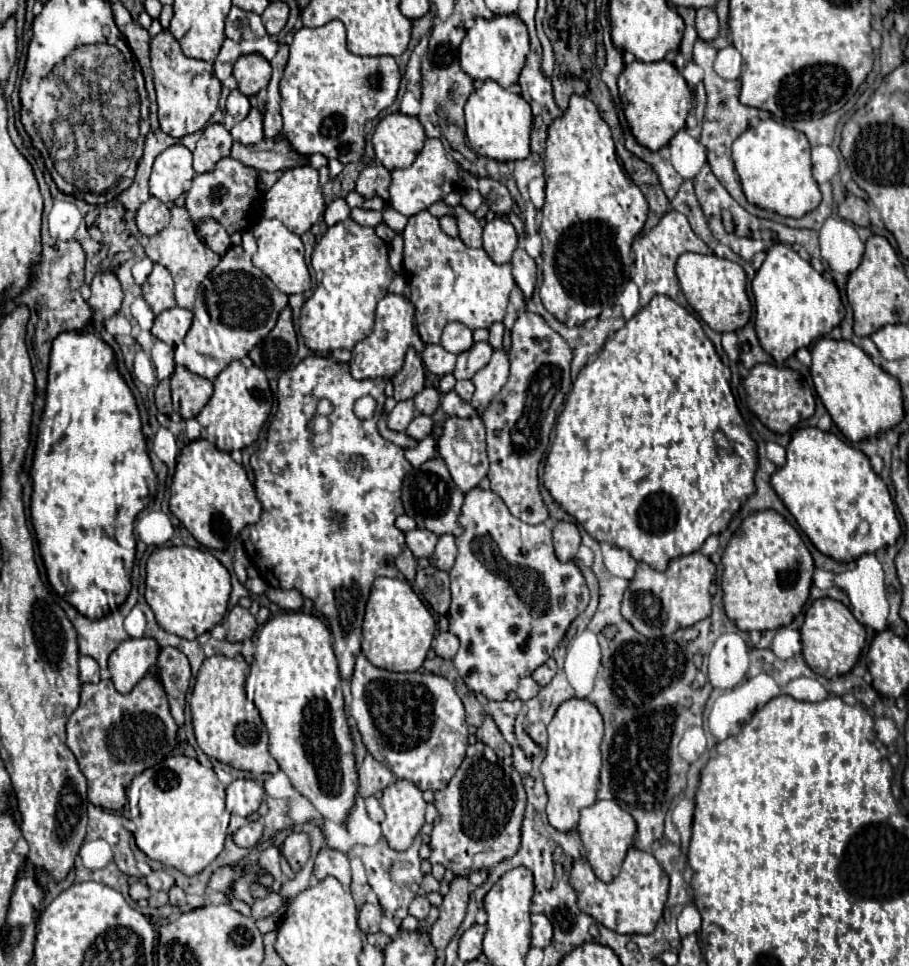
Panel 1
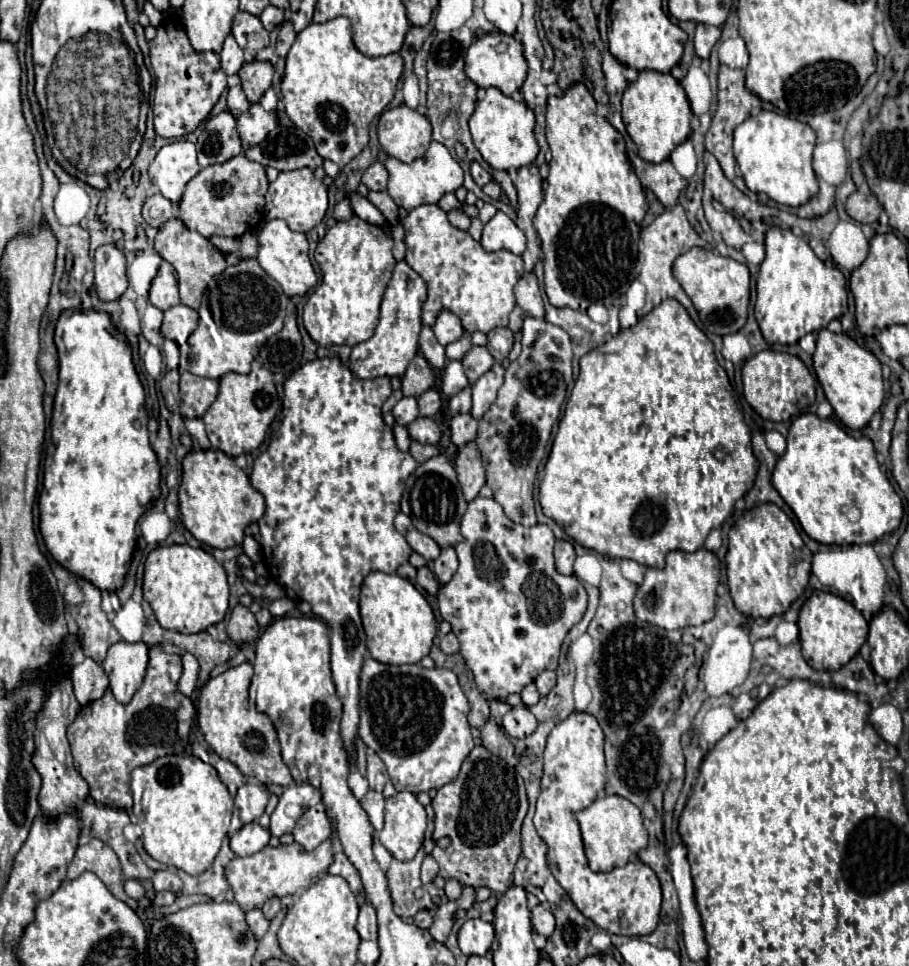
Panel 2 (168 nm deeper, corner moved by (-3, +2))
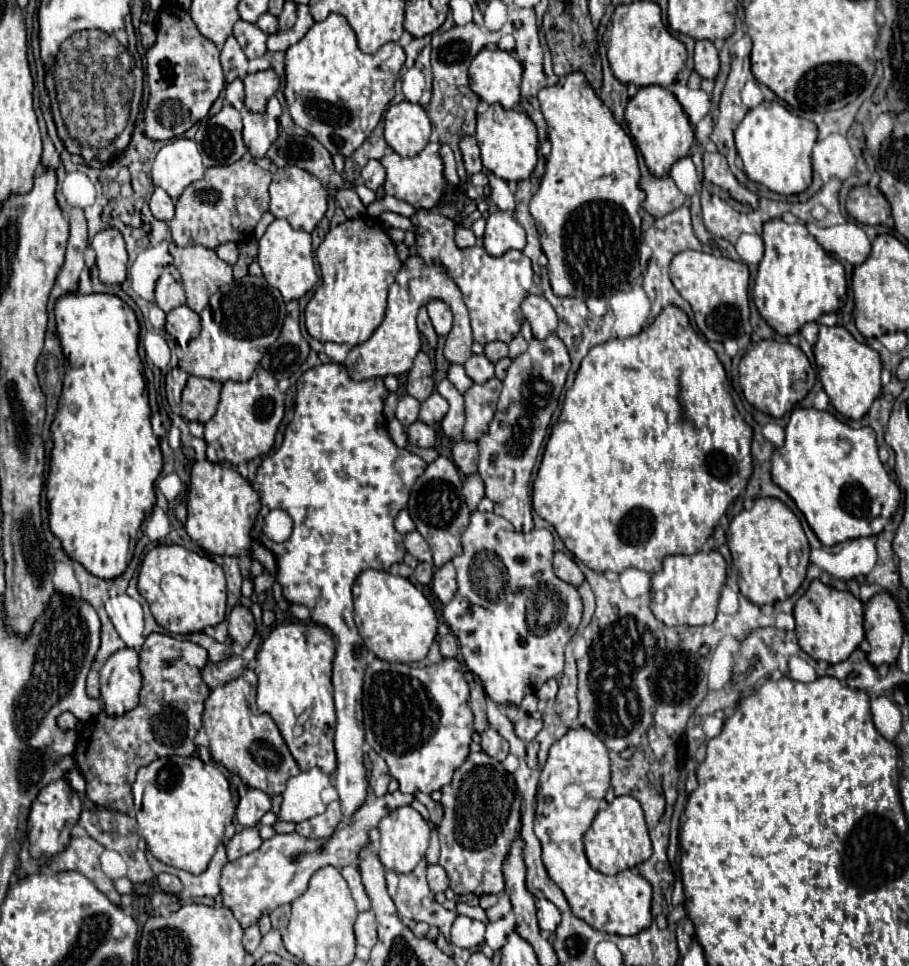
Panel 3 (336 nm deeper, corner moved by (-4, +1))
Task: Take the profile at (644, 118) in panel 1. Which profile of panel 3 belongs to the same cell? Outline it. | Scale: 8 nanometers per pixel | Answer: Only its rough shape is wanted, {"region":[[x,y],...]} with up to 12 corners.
{"region":[[639,87],[625,119],[649,171],[669,173],[695,143],[677,97]]}

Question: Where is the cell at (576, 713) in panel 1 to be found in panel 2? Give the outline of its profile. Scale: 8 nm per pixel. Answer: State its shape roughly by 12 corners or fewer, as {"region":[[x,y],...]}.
{"region":[[574,712],[548,736],[534,826],[576,908],[650,934],[662,890],[630,860],[592,872],[576,814],[606,784],[604,734]]}

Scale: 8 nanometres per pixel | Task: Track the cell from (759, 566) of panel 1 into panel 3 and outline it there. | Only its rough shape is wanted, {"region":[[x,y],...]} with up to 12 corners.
{"region":[[761,497],[727,545],[741,595],[775,605],[801,587],[809,543],[797,515]]}

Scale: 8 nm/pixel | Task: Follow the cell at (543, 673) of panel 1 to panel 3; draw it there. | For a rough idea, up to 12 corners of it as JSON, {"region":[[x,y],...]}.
{"region":[[549,679],[537,689],[541,701],[557,695],[557,679]]}

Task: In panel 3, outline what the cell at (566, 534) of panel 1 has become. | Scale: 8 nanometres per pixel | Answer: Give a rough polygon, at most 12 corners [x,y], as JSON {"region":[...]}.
{"region":[[563,551],[555,553],[553,571],[559,579],[581,585],[583,571],[573,557]]}

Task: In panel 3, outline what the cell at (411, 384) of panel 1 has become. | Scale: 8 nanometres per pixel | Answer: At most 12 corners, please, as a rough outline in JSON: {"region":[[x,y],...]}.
{"region":[[419,351],[409,371],[407,393],[425,401],[435,391],[433,365]]}

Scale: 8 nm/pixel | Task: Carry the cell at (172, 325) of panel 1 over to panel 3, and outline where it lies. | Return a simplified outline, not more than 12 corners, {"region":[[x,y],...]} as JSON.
{"region":[[187,305],[167,313],[165,331],[185,349],[201,331]]}

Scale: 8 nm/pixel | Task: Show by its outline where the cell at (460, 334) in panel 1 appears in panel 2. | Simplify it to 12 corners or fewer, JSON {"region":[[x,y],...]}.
{"region":[[448,310],[436,316],[434,334],[442,346],[464,334],[460,318]]}

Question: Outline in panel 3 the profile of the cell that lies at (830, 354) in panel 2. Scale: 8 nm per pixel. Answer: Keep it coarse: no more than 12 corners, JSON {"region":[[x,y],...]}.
{"region":[[845,327],[813,347],[831,405],[861,419],[881,393],[881,359]]}

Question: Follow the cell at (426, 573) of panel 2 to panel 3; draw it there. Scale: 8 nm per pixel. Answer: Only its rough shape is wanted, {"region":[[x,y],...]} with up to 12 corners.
{"region":[[419,563],[415,579],[421,585],[429,585],[433,577],[431,563]]}

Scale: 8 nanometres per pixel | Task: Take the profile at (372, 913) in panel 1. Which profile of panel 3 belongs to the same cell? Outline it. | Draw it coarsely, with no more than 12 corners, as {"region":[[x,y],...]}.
{"region":[[373,911],[357,915],[355,937],[369,949],[377,943]]}

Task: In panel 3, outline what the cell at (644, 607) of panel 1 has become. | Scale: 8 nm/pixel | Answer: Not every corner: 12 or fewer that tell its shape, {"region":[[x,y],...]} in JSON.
{"region":[[719,551],[669,555],[651,575],[667,627],[711,625],[725,585]]}

